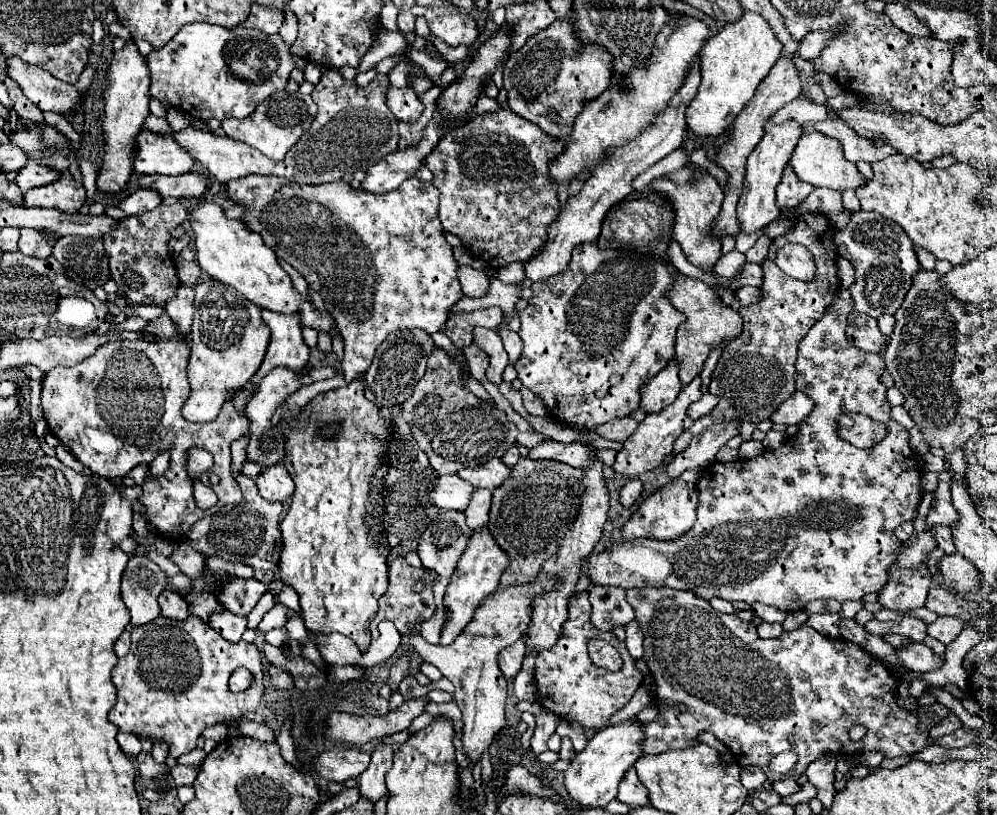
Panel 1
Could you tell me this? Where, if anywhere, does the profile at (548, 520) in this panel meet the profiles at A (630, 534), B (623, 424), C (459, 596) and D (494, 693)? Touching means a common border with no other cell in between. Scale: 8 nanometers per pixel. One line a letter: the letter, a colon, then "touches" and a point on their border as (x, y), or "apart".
A: apart
B: apart
C: touches (502, 550)
D: touches (519, 585)

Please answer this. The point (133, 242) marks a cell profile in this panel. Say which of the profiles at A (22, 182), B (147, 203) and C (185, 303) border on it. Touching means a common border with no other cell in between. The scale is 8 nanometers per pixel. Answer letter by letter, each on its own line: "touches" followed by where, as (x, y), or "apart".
A: apart
B: touches (145, 212)
C: touches (174, 296)

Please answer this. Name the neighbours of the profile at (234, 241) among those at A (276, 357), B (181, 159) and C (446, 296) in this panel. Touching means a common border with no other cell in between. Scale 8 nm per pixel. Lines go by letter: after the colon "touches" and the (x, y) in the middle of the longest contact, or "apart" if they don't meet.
A: touches (286, 312)
B: apart
C: touches (260, 236)

